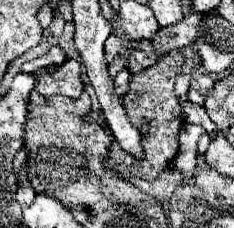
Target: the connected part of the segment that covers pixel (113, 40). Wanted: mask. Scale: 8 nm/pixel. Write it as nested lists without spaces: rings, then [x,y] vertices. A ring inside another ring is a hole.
[[[110,34],[110,36],[108,36],[108,40],[106,40],[104,50],[106,50],[106,60],[108,60],[108,62],[110,62],[110,60],[114,60],[114,56],[122,52],[122,40],[120,40],[118,36]]]

